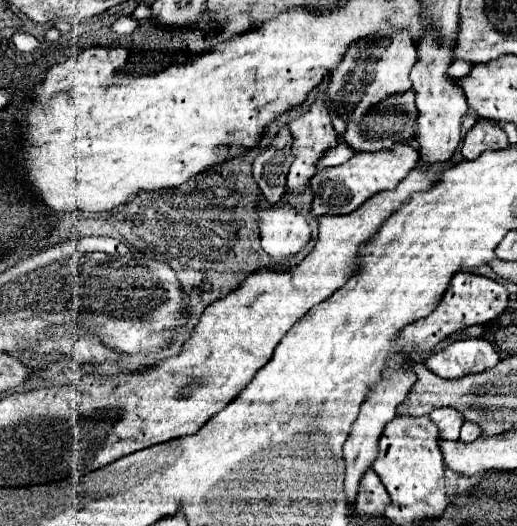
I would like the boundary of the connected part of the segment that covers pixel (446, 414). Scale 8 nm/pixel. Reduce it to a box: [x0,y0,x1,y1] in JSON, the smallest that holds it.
[430,407,464,441]

